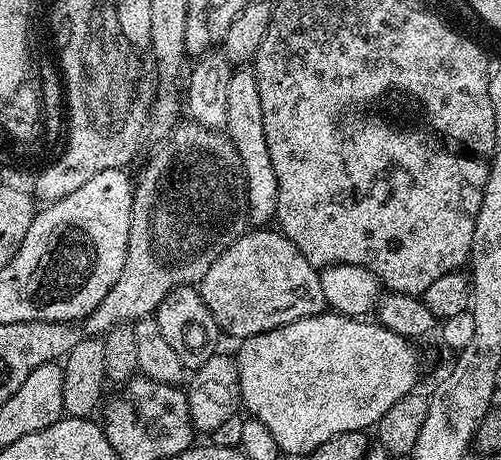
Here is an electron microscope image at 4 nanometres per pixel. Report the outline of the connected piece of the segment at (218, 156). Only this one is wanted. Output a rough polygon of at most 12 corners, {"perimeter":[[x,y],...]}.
{"perimeter":[[193,120],[136,178],[87,335],[149,319],[248,229],[240,156]]}

